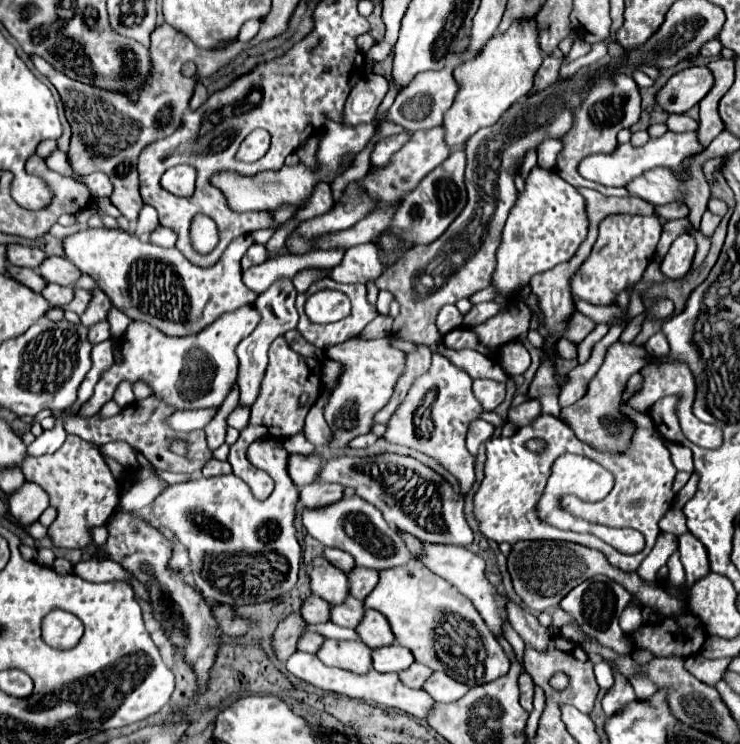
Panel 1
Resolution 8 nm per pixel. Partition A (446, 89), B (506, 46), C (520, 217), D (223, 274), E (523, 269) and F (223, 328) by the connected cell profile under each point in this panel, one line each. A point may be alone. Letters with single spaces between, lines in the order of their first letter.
A
B
C E
D
F

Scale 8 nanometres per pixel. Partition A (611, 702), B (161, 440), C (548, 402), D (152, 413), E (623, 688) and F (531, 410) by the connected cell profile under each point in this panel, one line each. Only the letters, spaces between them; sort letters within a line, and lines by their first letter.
A E
B D
C
F

